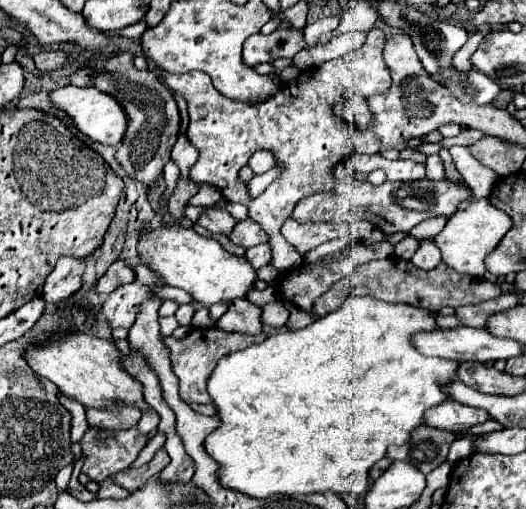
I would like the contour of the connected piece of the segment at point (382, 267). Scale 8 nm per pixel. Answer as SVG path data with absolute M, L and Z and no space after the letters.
M393 255L389 259L363 263L363 265L355 267L355 271L351 275L339 279L327 293L323 293L315 301L315 305L311 309L313 317L319 319L319 317L325 317L329 313L337 311L349 295L371 295L371 297L379 297L389 303L407 303L407 305L439 311L441 307L477 305L487 299L495 299L501 295L501 289L495 283L475 279L469 275L459 275L457 271L451 271L451 267L445 267L445 263L439 263L435 269L425 271L425 269L415 267L411 261L405 261L405 259L399 259Z

